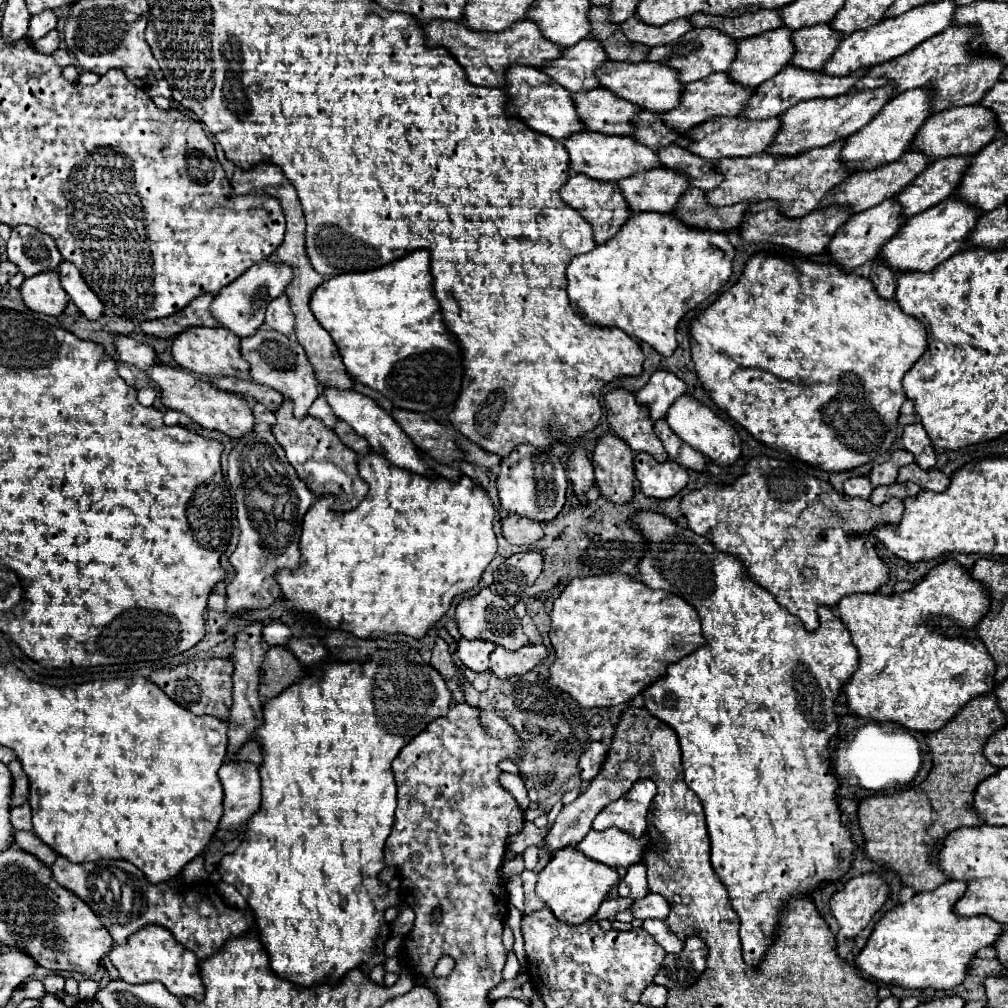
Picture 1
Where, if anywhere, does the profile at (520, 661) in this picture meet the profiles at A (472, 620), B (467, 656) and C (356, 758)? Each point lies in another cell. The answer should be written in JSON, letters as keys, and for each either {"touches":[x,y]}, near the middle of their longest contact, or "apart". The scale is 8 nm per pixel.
{"A":{"touches":[511,650]},"B":{"touches":[489,656]},"C":"apart"}

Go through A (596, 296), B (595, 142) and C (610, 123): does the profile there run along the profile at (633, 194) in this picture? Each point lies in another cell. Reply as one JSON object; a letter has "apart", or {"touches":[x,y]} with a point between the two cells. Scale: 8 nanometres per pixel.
{"A":{"touches":[653,211]},"B":{"touches":[639,172]},"C":"apart"}

